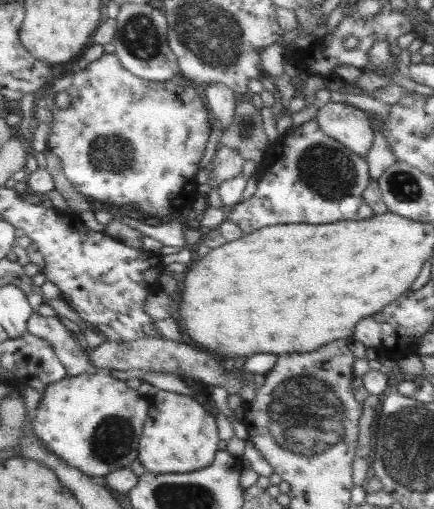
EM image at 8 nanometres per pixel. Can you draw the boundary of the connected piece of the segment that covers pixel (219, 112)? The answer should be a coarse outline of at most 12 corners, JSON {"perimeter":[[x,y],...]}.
{"perimeter":[[222,84],[200,90],[213,121],[226,131],[236,114],[235,94]]}

